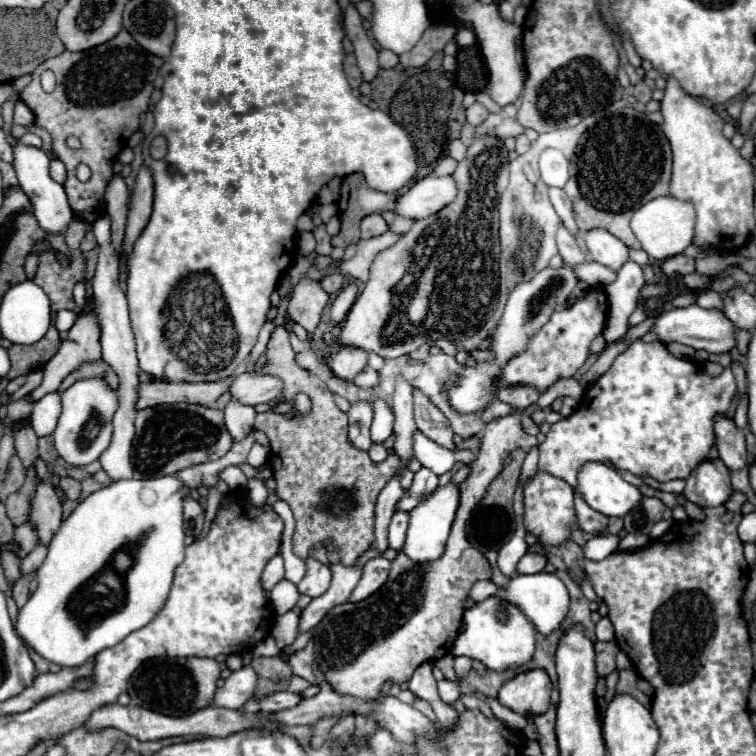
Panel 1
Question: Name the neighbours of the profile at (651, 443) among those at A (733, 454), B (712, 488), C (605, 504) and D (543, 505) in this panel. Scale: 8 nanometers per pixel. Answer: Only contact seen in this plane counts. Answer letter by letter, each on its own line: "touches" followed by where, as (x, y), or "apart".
A: touches (713, 426)
B: touches (694, 467)
C: touches (590, 461)
D: touches (556, 476)

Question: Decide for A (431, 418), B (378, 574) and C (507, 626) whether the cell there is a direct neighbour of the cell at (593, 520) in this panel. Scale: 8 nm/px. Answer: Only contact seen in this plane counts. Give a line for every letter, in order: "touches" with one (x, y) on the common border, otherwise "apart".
A: apart
B: apart
C: apart

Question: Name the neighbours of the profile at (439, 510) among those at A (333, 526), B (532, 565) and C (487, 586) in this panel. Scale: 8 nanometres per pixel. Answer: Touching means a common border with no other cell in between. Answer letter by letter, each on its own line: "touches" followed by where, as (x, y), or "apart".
A: apart
B: apart
C: apart

